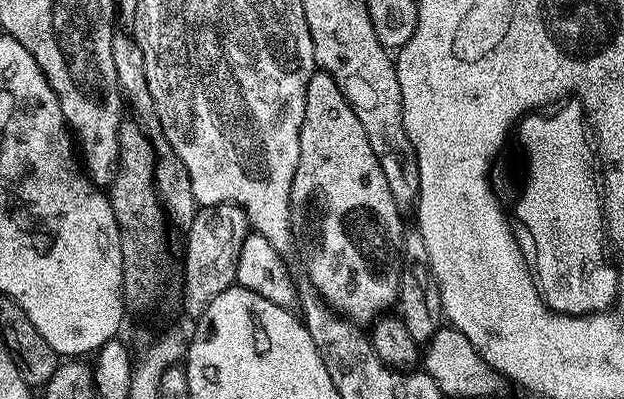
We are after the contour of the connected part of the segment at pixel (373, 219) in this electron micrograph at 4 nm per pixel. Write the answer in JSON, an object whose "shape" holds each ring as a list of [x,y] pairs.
{"shape":[[[320,69],[314,70],[311,81],[307,85],[307,93],[305,94],[305,112],[303,113],[303,125],[301,126],[301,132],[299,133],[299,169],[295,169],[295,181],[291,183],[291,221],[293,222],[293,238],[295,240],[296,250],[301,250],[301,259],[305,262],[305,271],[314,279],[312,282],[315,284],[316,290],[320,292],[322,296],[340,314],[344,315],[346,319],[353,320],[358,325],[369,325],[374,322],[378,317],[386,314],[396,304],[397,294],[399,293],[399,273],[401,272],[401,242],[405,236],[407,227],[406,224],[401,224],[401,215],[403,215],[402,208],[397,206],[395,197],[391,197],[391,188],[387,186],[387,177],[383,177],[383,169],[379,169],[379,161],[375,157],[375,152],[371,150],[371,144],[367,141],[367,133],[363,133],[363,125],[359,125],[359,117],[355,117],[355,113],[351,109],[351,105],[347,101],[347,97],[343,97],[343,93],[339,89],[339,85],[335,85],[333,78],[325,71]]]}

